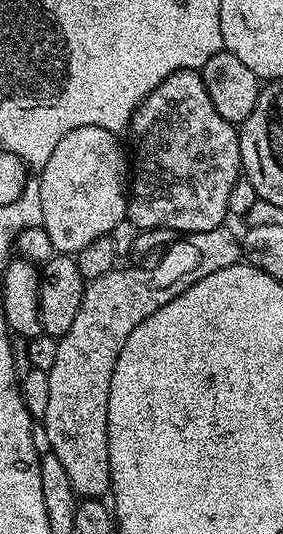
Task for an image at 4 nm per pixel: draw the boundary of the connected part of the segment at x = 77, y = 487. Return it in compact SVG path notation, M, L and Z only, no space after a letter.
M230 227L214 228L204 232L193 232L176 239L162 253L163 261L150 266L116 267L115 271L101 278L90 281L81 298L73 324L67 333L59 337L57 359L53 362L53 370L47 372L49 380L49 406L41 419L43 432L47 435L50 455L65 466L65 474L69 474L69 482L73 482L76 497L85 500L98 500L106 497L111 491L111 475L109 474L109 442L107 441L107 411L109 410L109 386L113 378L113 370L117 366L117 358L133 330L149 318L165 302L173 302L177 294L189 290L193 282L201 282L205 274L213 274L213 270L225 270L225 266L233 266L241 260L241 240L234 236Z

